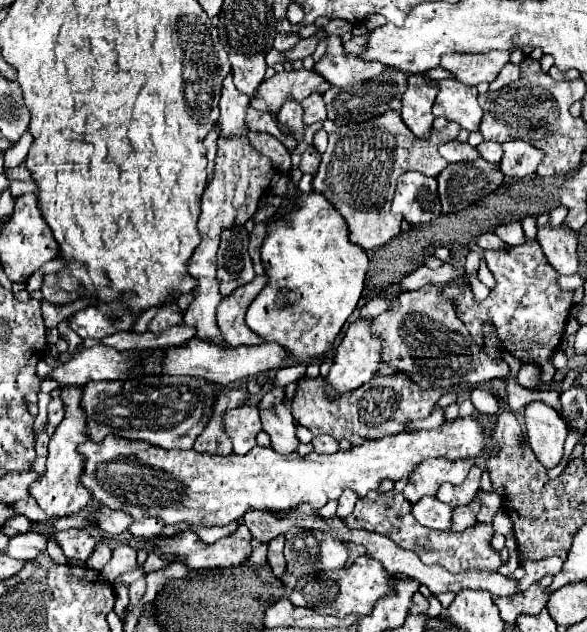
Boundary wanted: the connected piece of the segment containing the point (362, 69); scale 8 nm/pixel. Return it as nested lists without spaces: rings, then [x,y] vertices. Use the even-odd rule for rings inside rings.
[[[329,36],[329,46],[325,56],[315,62],[315,72],[321,74],[333,86],[347,86],[355,82],[365,82],[383,74],[385,66],[379,62],[363,62],[359,56],[343,50],[339,36]]]

